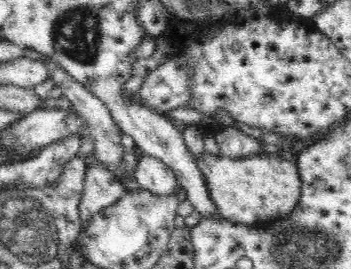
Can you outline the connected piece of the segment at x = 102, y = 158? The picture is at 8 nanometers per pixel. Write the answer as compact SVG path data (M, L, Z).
M46 56L42 57L44 63L48 65L50 69L50 78L62 89L63 95L72 102L72 108L76 110L78 114L83 116L83 120L86 120L88 124L88 134L94 142L94 151L92 157L95 161L108 172L115 174L120 170L122 166L122 158L124 158L124 146L122 142L122 130L114 121L109 108L99 99L96 98L89 90L86 90L79 82L76 82L71 78L67 72L64 72L56 63L52 62Z

